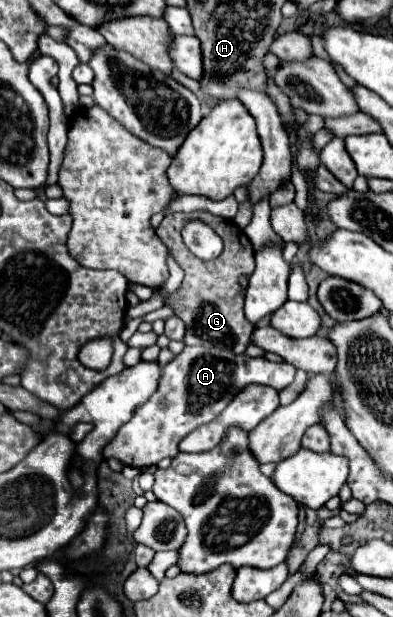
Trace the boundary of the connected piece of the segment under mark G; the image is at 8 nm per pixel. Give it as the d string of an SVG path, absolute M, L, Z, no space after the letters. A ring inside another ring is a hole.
M208 211L166 215L164 221L162 221L162 225L156 229L156 233L158 233L160 239L168 245L172 259L174 259L174 261L184 269L184 273L186 273L182 285L180 285L174 293L170 293L170 295L166 297L166 301L164 301L164 303L166 303L168 307L172 307L174 313L186 323L184 343L186 343L186 345L198 345L198 343L202 343L204 347L214 345L214 347L224 347L224 349L228 349L228 351L232 351L232 353L244 353L244 349L246 349L248 343L250 343L250 331L254 331L254 325L244 317L244 291L242 291L242 287L240 287L240 277L250 277L252 271L254 271L254 247L252 247L250 239L244 235L244 231L242 231L236 223L232 223L232 221L228 221L228 219L222 219L222 217L216 217L216 215L208 213ZM192 219L200 219L202 223L210 225L210 227L222 237L222 241L224 241L224 251L222 251L216 259L212 259L212 261L202 261L202 259L194 257L194 255L184 247L184 241L182 241L182 235L180 235L180 233L182 233L184 225L186 225L188 221L192 221Z

